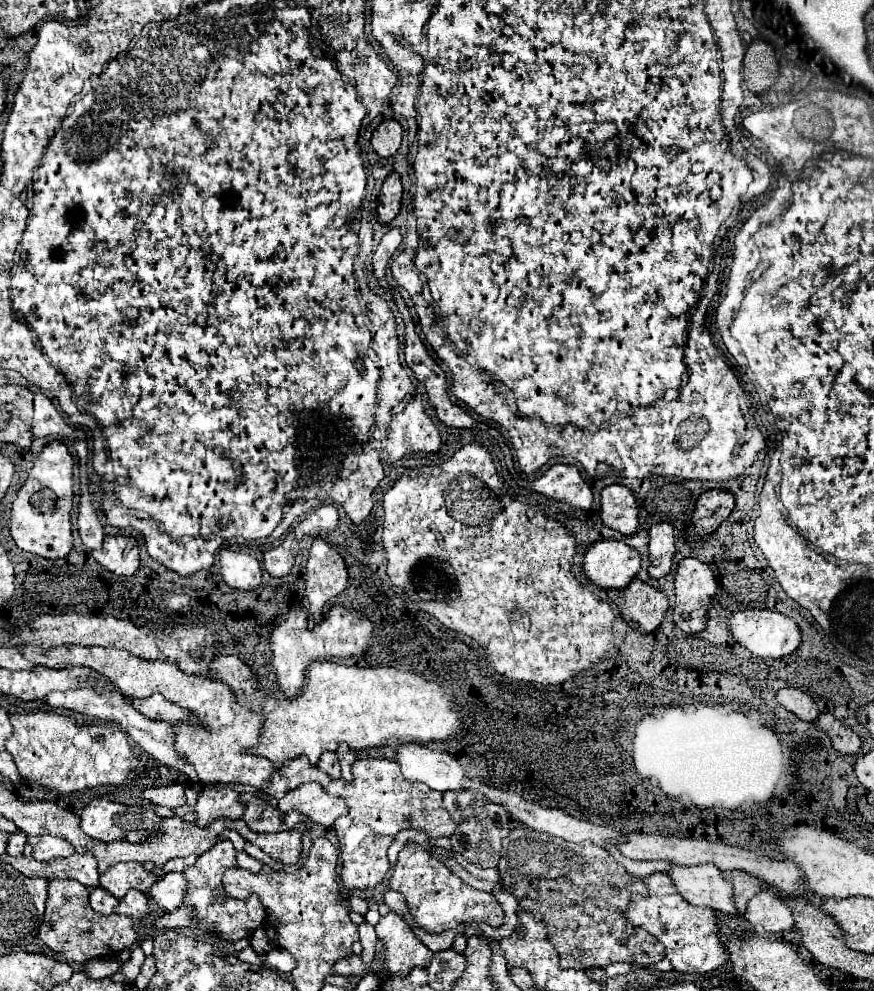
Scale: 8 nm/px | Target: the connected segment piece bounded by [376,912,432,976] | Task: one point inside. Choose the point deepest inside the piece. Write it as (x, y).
(403, 951)

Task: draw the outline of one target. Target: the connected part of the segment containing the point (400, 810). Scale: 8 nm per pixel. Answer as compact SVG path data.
M306 756L290 760L280 770L280 774L290 780L290 788L298 788L298 784L304 784L304 782L318 782L326 792L346 800L350 814L338 818L334 828L336 828L340 852L342 852L340 878L342 878L344 890L348 892L374 888L386 878L390 870L386 850L400 830L420 828L430 838L440 838L440 836L452 836L456 828L454 820L450 818L448 810L442 804L442 794L436 790L430 790L422 782L406 780L394 760L386 760L386 758L356 760L352 766L352 774L354 774L352 782L328 780L328 776L316 766L312 766Z

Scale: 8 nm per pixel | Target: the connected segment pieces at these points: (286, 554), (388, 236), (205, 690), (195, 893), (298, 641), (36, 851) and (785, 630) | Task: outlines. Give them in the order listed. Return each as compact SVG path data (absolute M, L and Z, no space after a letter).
M284 540L280 546L264 554L264 568L272 576L286 576L294 566L294 552L298 554L298 548L292 542Z
M392 228L382 236L382 240L380 240L380 244L372 256L372 264L376 264L374 274L386 274L386 266L380 266L380 264L388 264L390 256L396 252L400 242L402 242L402 236L400 236L398 228Z
M18 646L22 656L32 664L48 666L48 668L72 668L72 666L88 666L98 674L110 678L124 694L132 698L148 698L154 692L160 692L166 700L192 710L194 724L174 724L178 728L176 750L178 754L194 766L200 780L204 784L250 784L254 788L264 786L274 774L274 766L260 756L244 754L244 748L258 744L262 718L248 708L242 708L230 688L224 682L206 680L202 676L190 676L178 670L170 662L146 662L118 648L86 648L86 646L58 646L54 650L42 650L36 646Z
M222 840L218 842L218 846L208 850L206 854L198 856L198 860L190 868L184 868L184 876L188 880L188 886L184 892L184 904L170 914L162 914L154 918L150 926L156 930L194 928L202 934L214 934L226 942L236 942L240 938L250 936L264 922L266 910L256 896L250 896L248 900L238 900L224 892L222 876L228 868L234 868L234 866L236 866L236 850L230 840Z
M334 606L326 618L308 630L308 612L306 610L290 610L284 618L274 622L274 628L270 632L270 652L272 652L272 665L281 690L288 696L294 697L298 694L300 684L303 684L306 668L316 662L316 658L328 660L328 656L334 658L350 658L364 654L364 648L370 644L372 624L366 616L348 610L344 606Z
M54 836L28 838L28 844L32 846L32 858L36 858L38 862L50 862L50 860L66 858L74 854L74 848L66 840L54 838Z
M760 608L734 612L728 618L728 628L730 628L734 642L742 644L746 650L750 650L758 658L784 658L800 646L800 630L796 622L780 612L760 610Z

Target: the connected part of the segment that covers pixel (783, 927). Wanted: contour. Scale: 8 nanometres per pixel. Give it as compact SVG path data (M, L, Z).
M756 894L748 902L744 918L752 924L752 928L760 928L770 934L790 932L794 928L790 908L784 902L778 902L774 894Z

